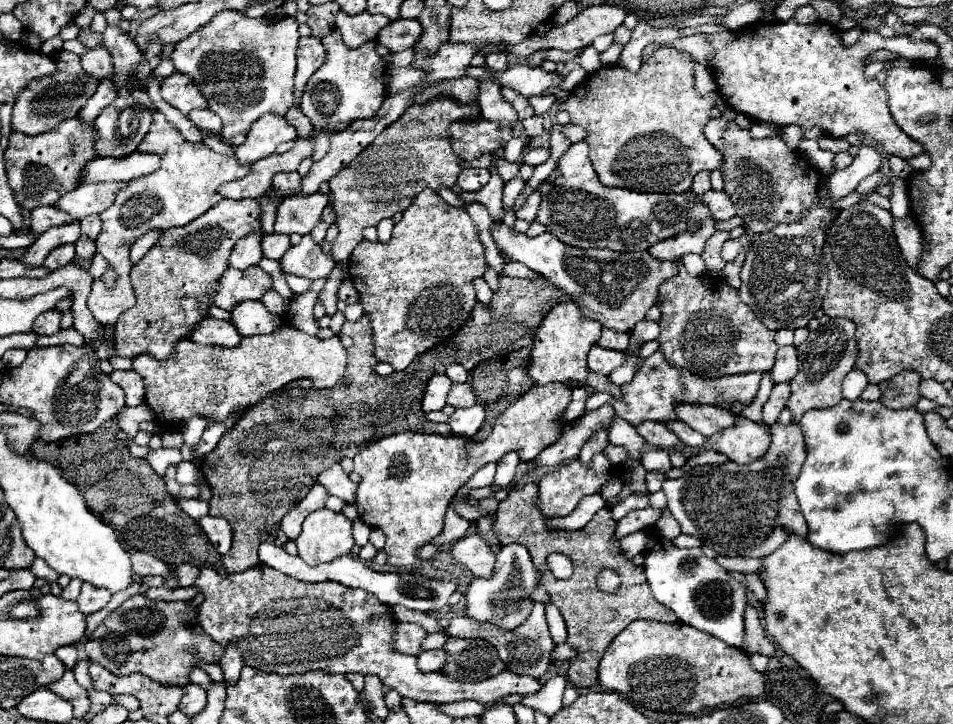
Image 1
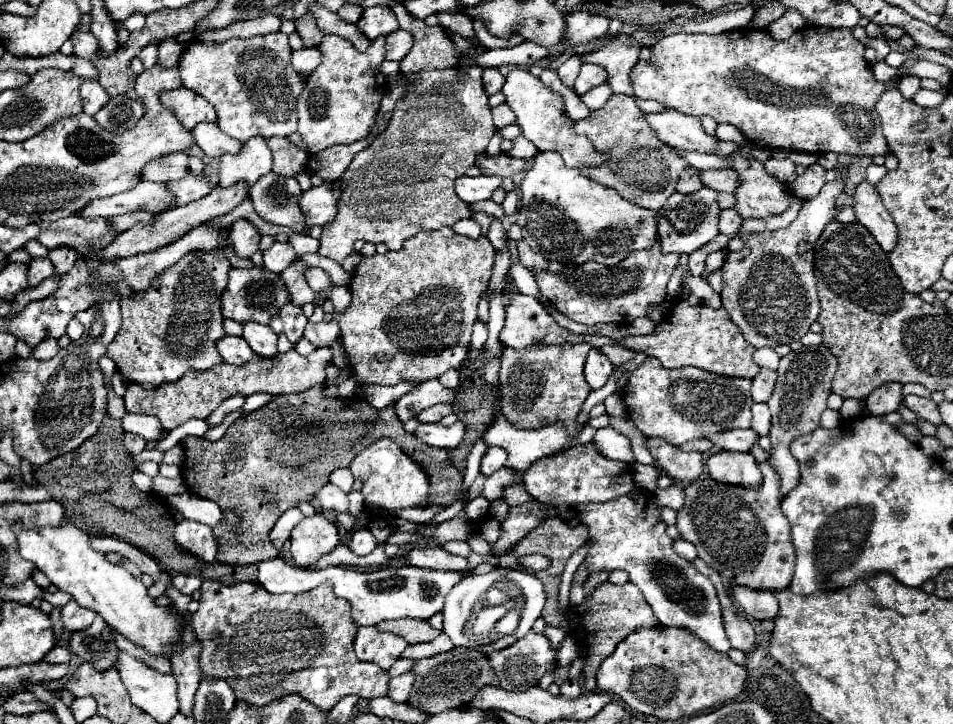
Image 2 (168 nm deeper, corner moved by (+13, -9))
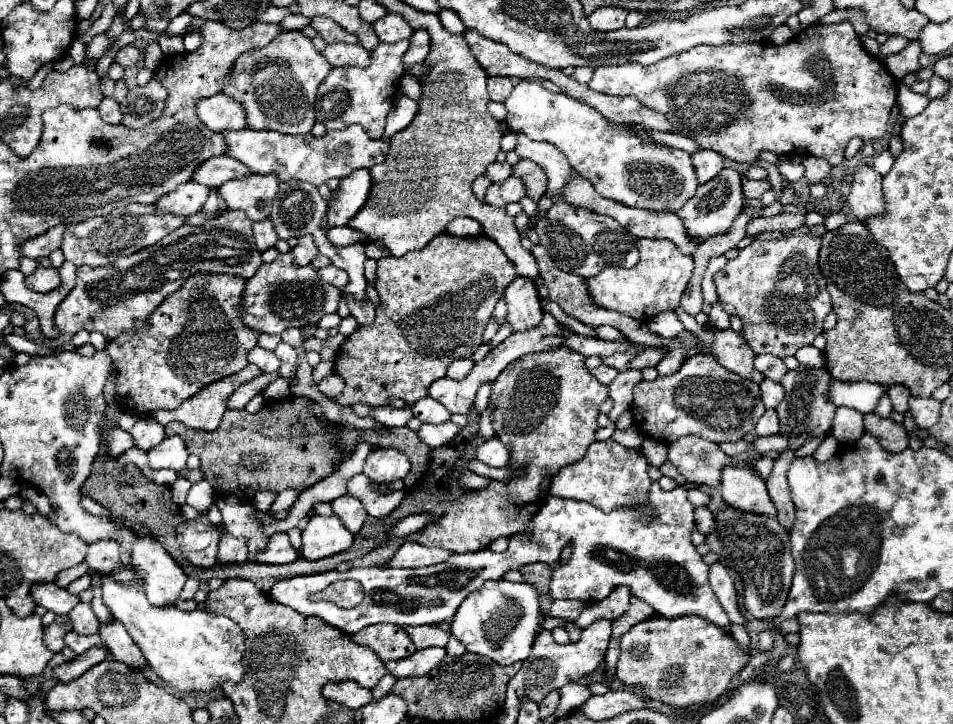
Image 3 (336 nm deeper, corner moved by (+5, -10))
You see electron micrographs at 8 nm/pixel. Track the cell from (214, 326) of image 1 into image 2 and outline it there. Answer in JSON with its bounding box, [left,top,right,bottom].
[217,336,259,366]

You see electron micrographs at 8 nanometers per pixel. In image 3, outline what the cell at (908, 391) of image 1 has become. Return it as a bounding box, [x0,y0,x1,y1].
[887,385,911,413]

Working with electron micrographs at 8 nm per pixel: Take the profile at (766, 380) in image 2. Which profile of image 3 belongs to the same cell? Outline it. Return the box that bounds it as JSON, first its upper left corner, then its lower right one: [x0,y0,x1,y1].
[761,379,785,409]

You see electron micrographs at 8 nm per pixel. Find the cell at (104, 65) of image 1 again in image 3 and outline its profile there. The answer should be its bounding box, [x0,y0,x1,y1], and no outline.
[97,97,123,125]

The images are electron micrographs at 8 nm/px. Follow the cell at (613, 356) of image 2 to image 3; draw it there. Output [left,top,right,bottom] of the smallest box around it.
[629,349,665,369]

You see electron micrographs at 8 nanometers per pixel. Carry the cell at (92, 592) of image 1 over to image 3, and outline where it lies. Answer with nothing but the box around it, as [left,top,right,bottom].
[69,603,99,635]

